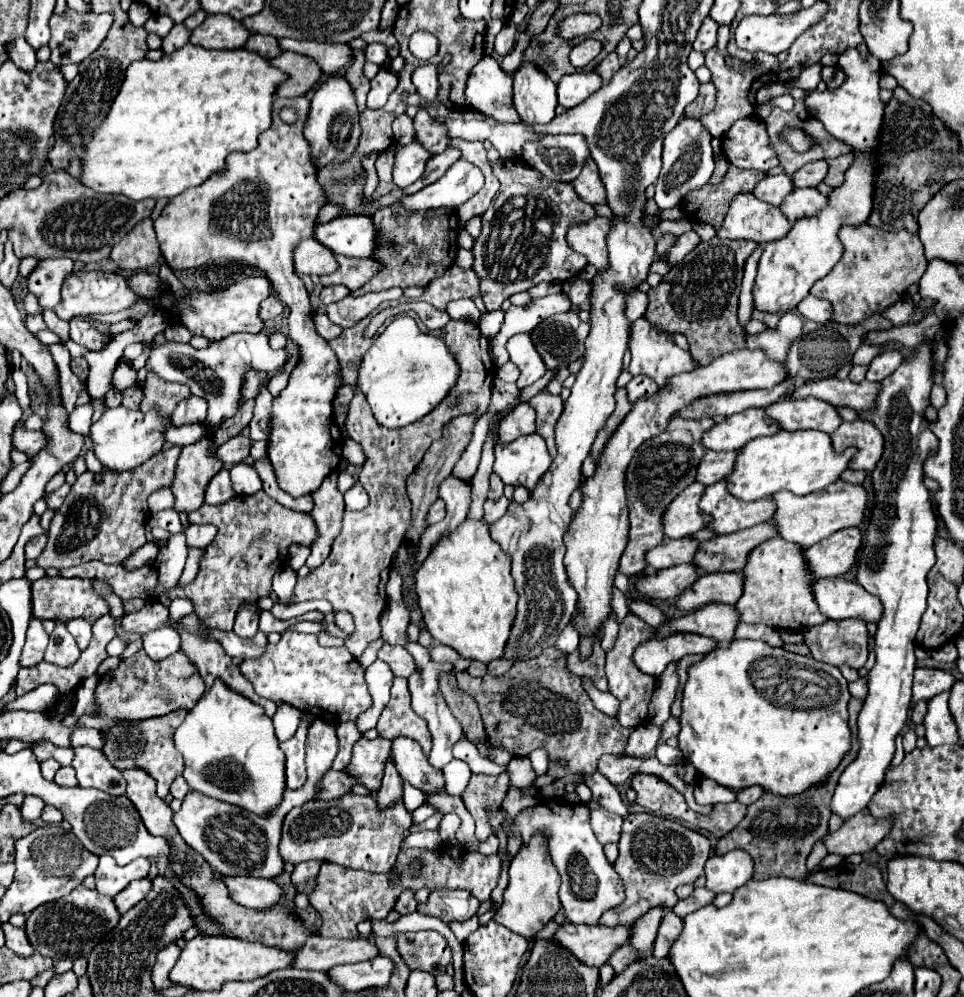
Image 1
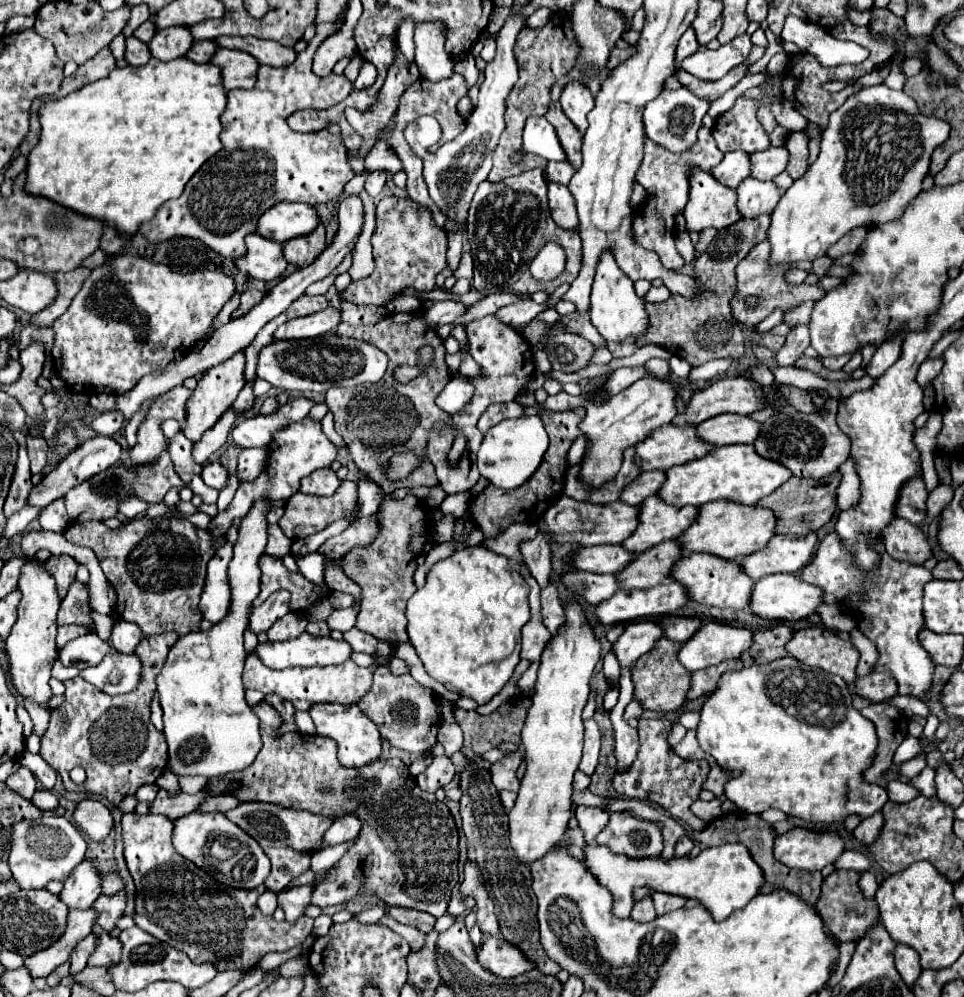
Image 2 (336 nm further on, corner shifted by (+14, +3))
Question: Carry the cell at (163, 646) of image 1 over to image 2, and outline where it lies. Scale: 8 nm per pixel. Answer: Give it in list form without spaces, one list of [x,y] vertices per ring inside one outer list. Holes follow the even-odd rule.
[[[119,619],[111,631],[111,645],[121,653],[133,653],[137,643],[141,641],[141,629],[129,621]]]

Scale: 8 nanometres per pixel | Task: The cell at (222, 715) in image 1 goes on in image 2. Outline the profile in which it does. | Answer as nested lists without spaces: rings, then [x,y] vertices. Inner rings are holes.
[[[261,497],[241,519],[239,537],[233,545],[233,559],[227,571],[231,605],[225,621],[219,621],[209,631],[195,631],[179,637],[157,675],[169,763],[175,775],[205,775],[207,779],[213,779],[233,771],[243,771],[255,761],[261,749],[259,719],[245,701],[241,673],[247,657],[243,649],[243,633],[249,625],[251,603],[261,591],[259,559],[267,545],[269,507],[271,501]]]

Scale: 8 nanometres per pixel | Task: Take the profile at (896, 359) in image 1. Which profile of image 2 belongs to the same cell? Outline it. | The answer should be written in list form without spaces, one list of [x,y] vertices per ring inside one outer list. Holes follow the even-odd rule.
[[[895,335],[889,341],[885,341],[873,355],[869,367],[867,367],[867,375],[877,379],[881,377],[899,357],[901,357],[901,345],[903,345],[903,337]]]

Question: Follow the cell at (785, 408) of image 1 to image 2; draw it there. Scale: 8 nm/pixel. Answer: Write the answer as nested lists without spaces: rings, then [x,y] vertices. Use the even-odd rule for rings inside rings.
[[[725,413],[697,425],[697,437],[701,437],[701,441],[709,441],[713,447],[753,443],[759,435],[759,429],[761,425],[745,415]]]

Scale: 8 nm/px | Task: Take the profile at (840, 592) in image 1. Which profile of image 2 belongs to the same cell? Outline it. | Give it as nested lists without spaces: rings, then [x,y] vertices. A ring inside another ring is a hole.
[[[765,575],[761,581],[753,585],[749,611],[763,619],[787,619],[787,621],[801,621],[815,613],[817,605],[821,603],[821,589],[807,585],[803,579],[793,575]]]

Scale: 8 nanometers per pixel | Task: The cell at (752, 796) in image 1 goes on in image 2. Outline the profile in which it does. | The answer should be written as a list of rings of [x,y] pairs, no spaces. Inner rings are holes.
[[[697,799],[693,803],[693,815],[697,815],[705,823],[717,819],[721,815],[721,799],[713,799],[713,801],[701,801],[701,799]]]

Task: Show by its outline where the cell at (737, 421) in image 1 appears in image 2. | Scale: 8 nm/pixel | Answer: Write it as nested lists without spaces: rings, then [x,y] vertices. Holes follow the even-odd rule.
[[[665,425],[635,445],[635,463],[641,471],[667,471],[675,465],[695,461],[709,449],[713,445],[699,441],[695,427]]]

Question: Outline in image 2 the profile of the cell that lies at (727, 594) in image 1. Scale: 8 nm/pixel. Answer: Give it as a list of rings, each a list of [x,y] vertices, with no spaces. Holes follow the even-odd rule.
[[[665,579],[661,585],[649,589],[619,589],[609,601],[601,601],[595,607],[595,617],[601,625],[613,625],[621,621],[641,617],[673,615],[687,603],[687,591],[677,581]]]

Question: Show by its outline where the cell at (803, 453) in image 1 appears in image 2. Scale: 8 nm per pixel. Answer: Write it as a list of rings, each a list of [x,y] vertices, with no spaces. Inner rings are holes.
[[[723,445],[705,453],[701,459],[673,467],[667,471],[667,481],[657,491],[657,497],[669,505],[699,507],[709,501],[729,499],[739,505],[753,505],[761,497],[773,493],[777,485],[783,485],[791,477],[791,471],[775,461],[765,461],[753,449],[753,445]]]

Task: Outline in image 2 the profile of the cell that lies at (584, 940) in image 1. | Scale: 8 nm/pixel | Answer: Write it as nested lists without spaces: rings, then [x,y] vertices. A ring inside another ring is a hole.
[[[495,937],[483,939],[483,943],[477,947],[477,961],[485,971],[503,979],[517,977],[519,973],[531,971],[535,967],[517,947]]]

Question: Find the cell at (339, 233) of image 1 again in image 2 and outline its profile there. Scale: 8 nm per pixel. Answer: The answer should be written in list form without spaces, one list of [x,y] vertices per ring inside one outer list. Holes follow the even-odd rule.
[[[281,203],[261,215],[261,221],[257,221],[257,233],[265,239],[285,243],[293,237],[311,233],[317,223],[319,215],[313,207],[305,203]]]

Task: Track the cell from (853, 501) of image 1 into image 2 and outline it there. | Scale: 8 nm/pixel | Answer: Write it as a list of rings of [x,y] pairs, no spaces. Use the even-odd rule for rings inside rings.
[[[711,501],[709,505],[699,507],[697,521],[675,541],[681,545],[683,553],[709,553],[727,561],[737,561],[757,549],[763,549],[773,537],[773,529],[775,515],[769,509],[737,505],[733,501]]]

